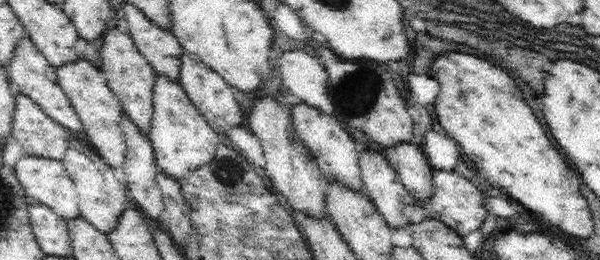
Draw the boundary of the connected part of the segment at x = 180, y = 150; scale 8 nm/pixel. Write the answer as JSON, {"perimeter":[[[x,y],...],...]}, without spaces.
{"perimeter":[[[165,75],[155,77],[153,118],[148,137],[153,145],[157,170],[178,182],[190,171],[210,163],[219,145],[218,134],[190,102],[182,84]]]}

